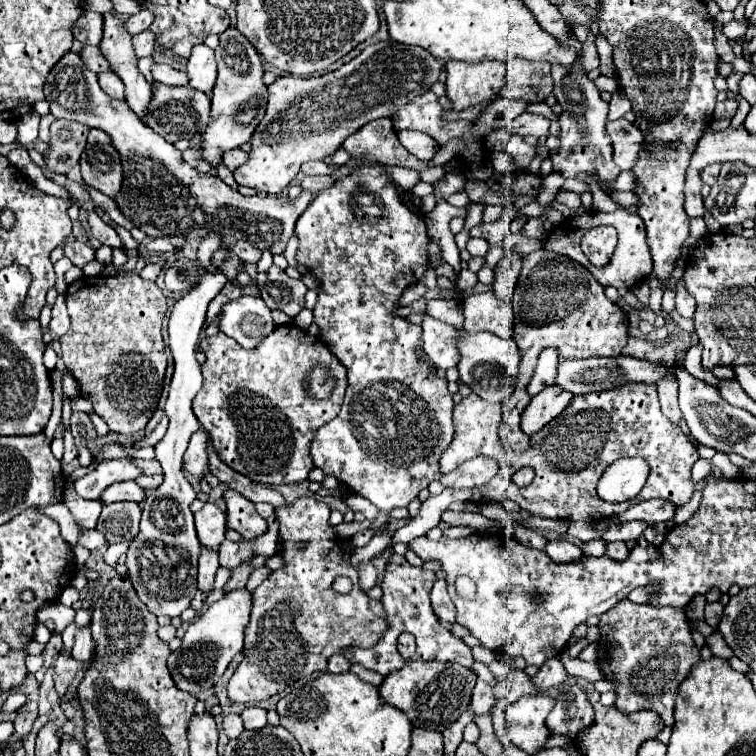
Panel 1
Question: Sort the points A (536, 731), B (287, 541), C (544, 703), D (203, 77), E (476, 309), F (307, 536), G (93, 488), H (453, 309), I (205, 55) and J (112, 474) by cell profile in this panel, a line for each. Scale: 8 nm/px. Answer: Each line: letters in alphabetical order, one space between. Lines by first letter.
A C
B F
D I
E
G J
H

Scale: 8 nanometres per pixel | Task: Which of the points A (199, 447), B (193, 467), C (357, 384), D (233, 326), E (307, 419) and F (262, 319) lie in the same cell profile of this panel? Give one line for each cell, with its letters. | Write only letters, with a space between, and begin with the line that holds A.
A B
C
D F
E

